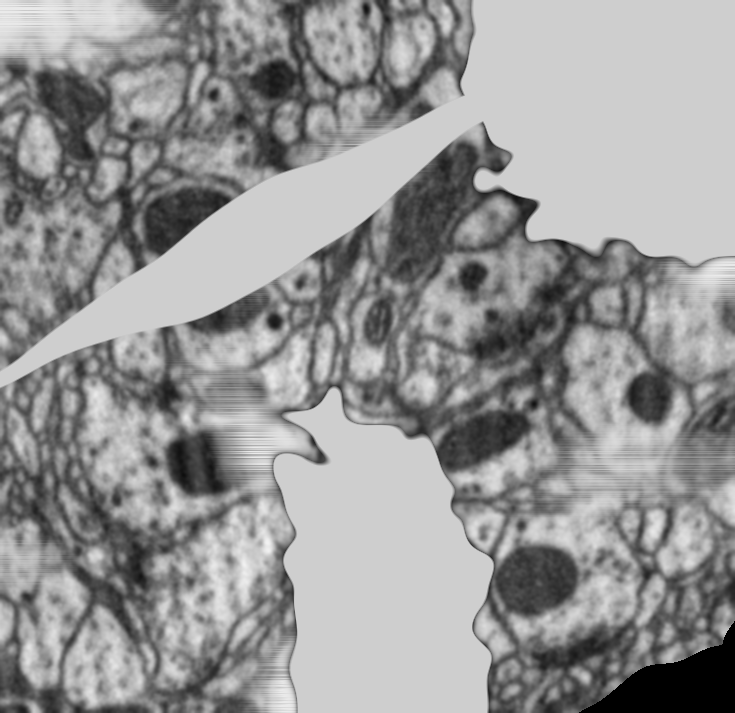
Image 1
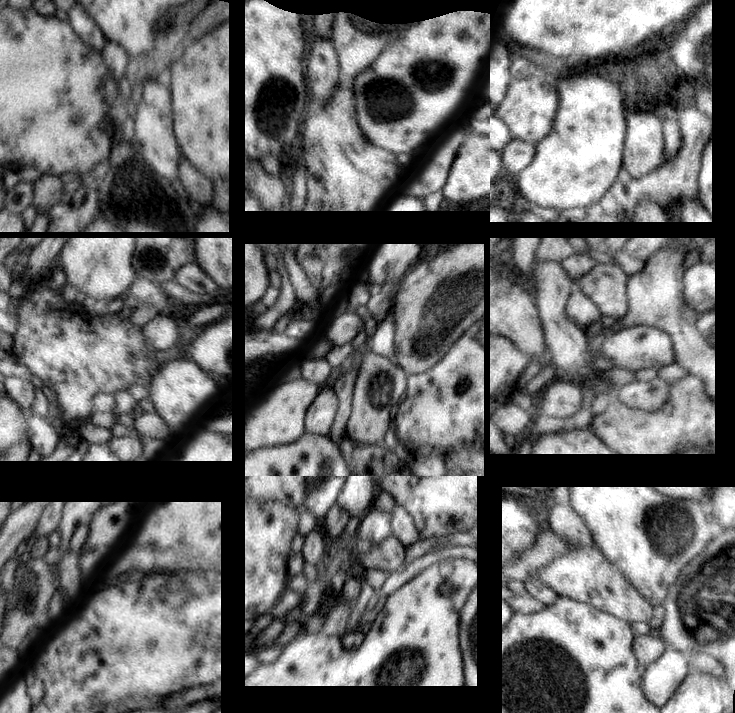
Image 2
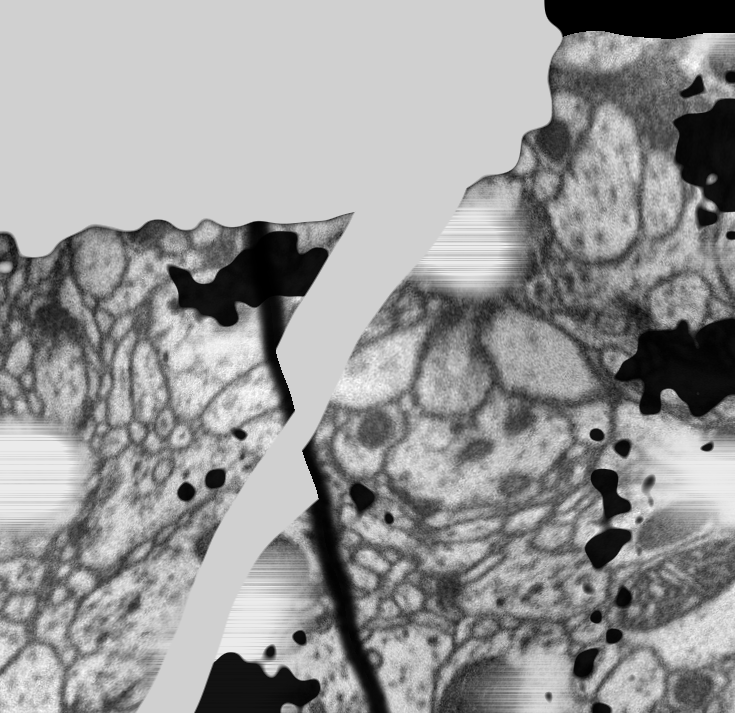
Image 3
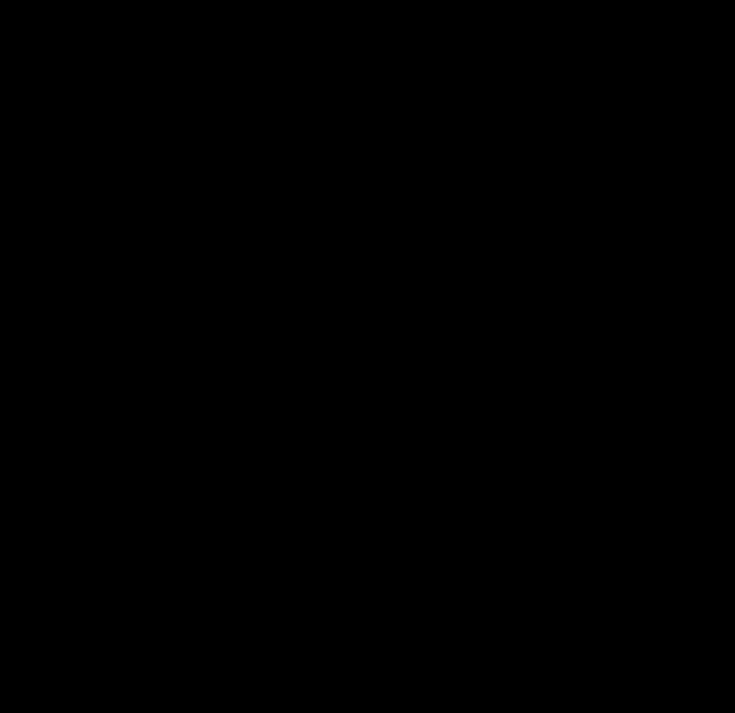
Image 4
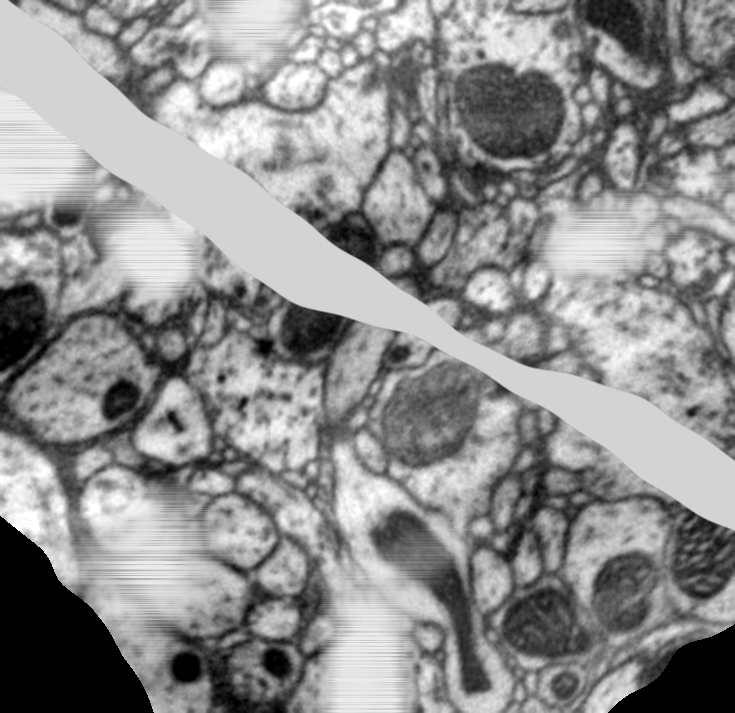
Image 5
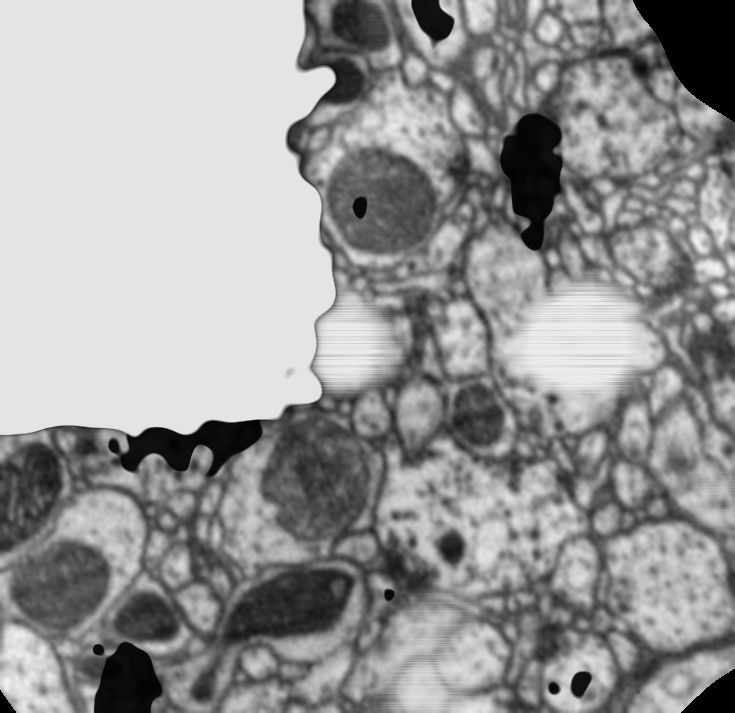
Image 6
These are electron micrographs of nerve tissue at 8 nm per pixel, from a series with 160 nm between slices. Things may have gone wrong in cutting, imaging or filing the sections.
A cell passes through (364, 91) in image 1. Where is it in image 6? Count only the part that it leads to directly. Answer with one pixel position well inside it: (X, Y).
(471, 526)

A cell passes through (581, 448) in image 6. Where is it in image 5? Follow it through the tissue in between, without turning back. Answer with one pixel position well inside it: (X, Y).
(217, 324)

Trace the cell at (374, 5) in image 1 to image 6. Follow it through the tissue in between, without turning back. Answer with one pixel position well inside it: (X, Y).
(474, 657)

